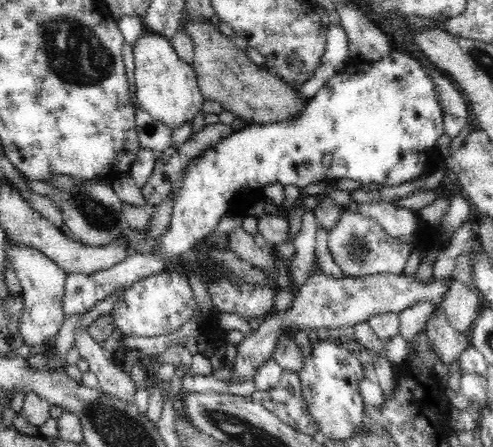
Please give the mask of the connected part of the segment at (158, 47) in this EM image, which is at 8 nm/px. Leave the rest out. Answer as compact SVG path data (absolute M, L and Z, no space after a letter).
M142 32L133 47L137 105L170 128L178 128L203 112L205 96L199 89L194 67L176 55L161 32Z

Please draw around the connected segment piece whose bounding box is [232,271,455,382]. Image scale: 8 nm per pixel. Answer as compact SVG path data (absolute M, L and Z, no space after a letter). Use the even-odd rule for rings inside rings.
M322 271L312 274L299 291L295 294L292 304L283 311L267 314L258 328L248 336L245 336L237 344L236 356L233 361L233 370L235 370L235 382L246 382L252 380L257 373L256 369L264 364L269 358L272 358L278 342L278 336L282 332L297 332L298 329L307 329L312 332L321 330L322 327L338 328L350 330L359 322L367 320L375 314L385 312L402 312L405 308L416 304L416 302L433 302L439 304L444 298L450 282L454 279L435 280L432 277L426 282L416 280L414 275L404 274L377 274L362 278L341 277L334 279Z

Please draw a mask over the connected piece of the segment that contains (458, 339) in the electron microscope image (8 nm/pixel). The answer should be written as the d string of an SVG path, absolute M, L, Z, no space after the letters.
M440 306L428 317L425 330L432 350L448 367L469 346L468 338L463 333L456 332Z

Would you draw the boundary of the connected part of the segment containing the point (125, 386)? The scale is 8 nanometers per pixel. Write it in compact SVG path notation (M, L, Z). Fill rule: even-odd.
M84 329L75 332L75 347L89 364L90 372L97 376L100 388L122 401L134 401L135 383L114 362L106 357L101 343L96 342L90 333Z

